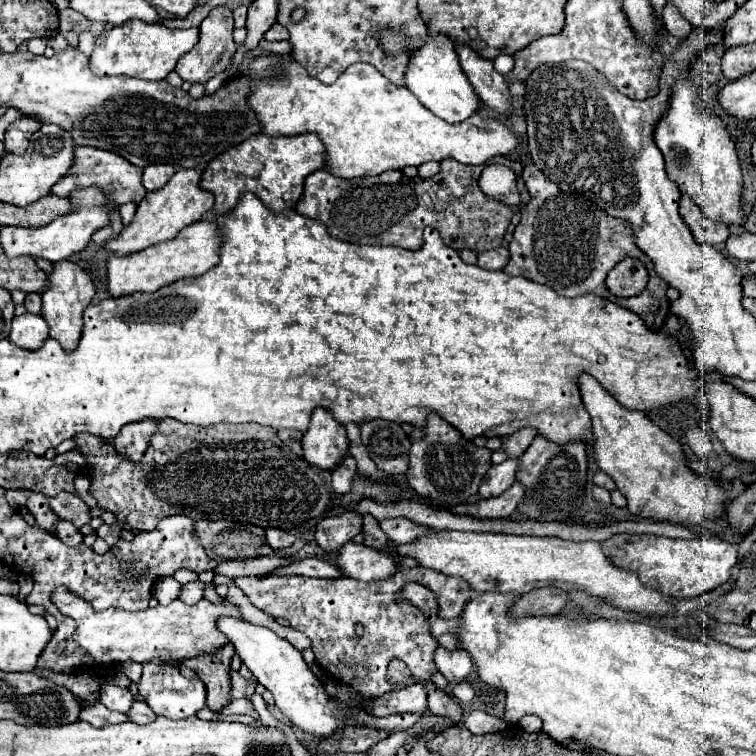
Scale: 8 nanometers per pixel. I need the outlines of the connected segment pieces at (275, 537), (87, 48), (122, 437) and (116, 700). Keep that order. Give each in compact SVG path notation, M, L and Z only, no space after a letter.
M268 527L266 529L266 537L268 537L268 545L272 549L280 549L280 551L286 551L288 547L294 545L296 537L290 533L290 531L282 531L282 529L274 529L274 527Z
M82 33L80 35L80 41L78 41L78 49L86 55L86 57L90 57L92 55L92 51L94 51L94 37L90 35L90 33Z
M146 419L144 423L134 423L134 425L122 427L120 435L116 435L116 439L112 441L116 451L126 455L130 461L142 459L142 455L148 447L150 435L156 431L156 423L158 421L154 421L154 419Z
M104 685L100 689L100 701L112 711L126 713L128 707L132 707L134 697L128 689L122 689L122 687L116 687L116 685Z

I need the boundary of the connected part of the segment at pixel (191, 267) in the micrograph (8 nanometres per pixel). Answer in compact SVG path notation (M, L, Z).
M202 219L184 227L174 239L156 243L138 253L130 253L122 257L116 253L110 253L106 263L108 293L110 297L126 297L138 291L154 293L160 287L170 285L178 279L202 275L204 271L212 269L218 263L218 247L220 247L220 235L216 231L216 225L212 221Z

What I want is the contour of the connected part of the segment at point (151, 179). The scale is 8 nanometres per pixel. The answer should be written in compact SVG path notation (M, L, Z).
M148 165L144 169L144 187L146 191L154 191L156 187L164 185L174 173L172 165Z

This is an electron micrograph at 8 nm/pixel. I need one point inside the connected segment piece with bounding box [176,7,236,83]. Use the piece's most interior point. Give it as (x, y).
(212, 53)

